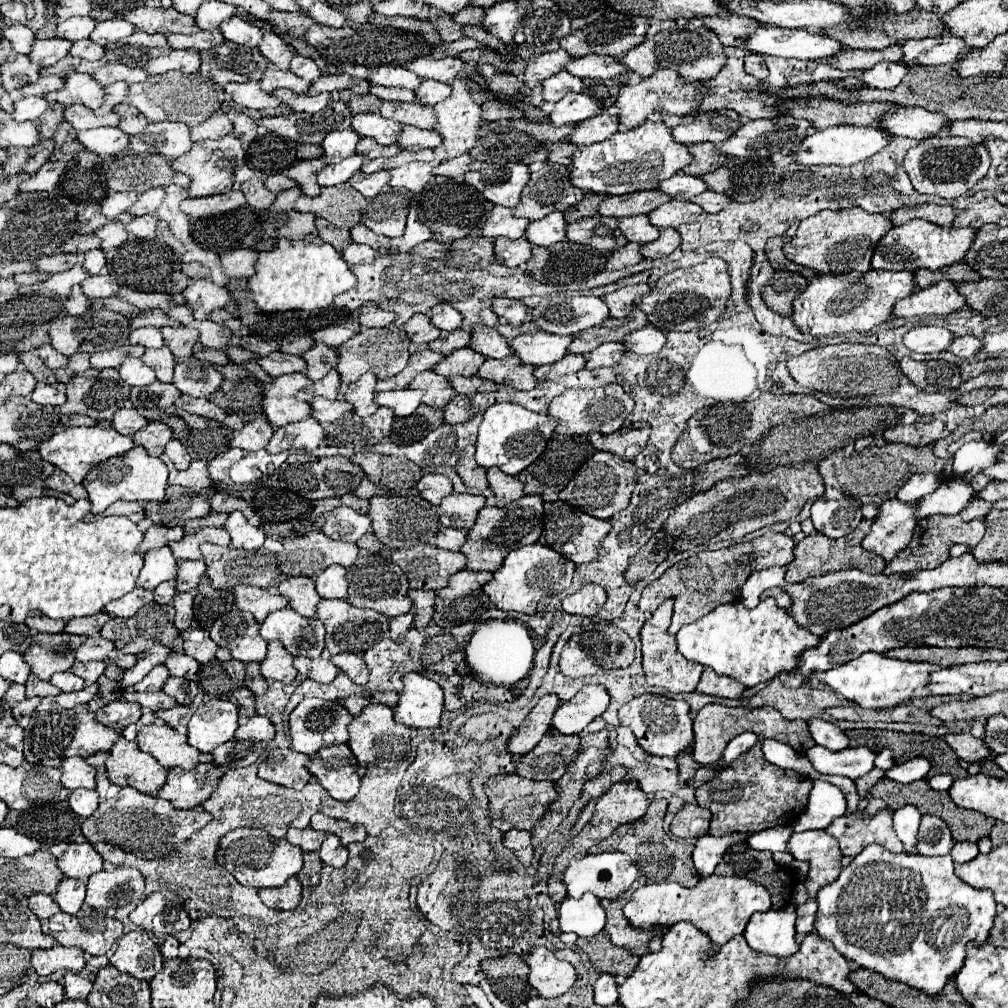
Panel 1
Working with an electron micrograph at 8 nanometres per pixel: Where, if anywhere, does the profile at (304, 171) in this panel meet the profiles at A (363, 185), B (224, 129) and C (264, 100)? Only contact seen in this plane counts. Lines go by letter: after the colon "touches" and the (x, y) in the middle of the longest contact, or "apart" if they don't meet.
A: apart
B: apart
C: apart

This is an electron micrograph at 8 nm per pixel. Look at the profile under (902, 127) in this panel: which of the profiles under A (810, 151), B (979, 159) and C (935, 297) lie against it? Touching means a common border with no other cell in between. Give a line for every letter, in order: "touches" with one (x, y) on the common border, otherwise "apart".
A: touches (884, 130)
B: touches (935, 135)
C: apart

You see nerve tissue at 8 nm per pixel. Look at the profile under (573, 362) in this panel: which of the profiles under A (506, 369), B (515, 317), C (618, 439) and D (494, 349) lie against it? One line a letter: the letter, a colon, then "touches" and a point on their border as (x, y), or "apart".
A: touches (533, 374)
B: apart
C: apart
D: apart

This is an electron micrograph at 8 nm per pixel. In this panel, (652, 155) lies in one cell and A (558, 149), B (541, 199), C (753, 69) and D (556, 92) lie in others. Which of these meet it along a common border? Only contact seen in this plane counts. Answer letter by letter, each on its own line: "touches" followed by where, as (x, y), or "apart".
A: touches (572, 156)
B: touches (572, 183)
C: apart
D: apart

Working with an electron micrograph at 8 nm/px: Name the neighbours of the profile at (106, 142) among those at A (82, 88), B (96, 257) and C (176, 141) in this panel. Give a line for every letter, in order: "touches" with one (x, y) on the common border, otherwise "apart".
A: apart
B: apart
C: touches (128, 142)

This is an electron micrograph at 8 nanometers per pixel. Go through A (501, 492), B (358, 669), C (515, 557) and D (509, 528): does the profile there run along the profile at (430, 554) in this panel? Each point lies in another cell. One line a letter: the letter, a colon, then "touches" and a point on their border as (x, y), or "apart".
A: apart
B: apart
C: apart
D: touches (465, 557)

